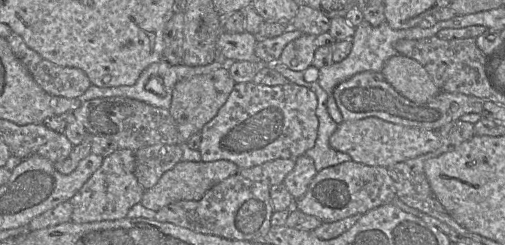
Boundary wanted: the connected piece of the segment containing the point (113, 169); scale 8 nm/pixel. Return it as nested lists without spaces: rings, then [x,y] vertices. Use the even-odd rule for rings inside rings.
[[[116,151],[104,158],[102,165],[69,200],[73,207],[71,221],[81,224],[123,219],[131,207],[141,202],[144,191],[134,172],[124,169],[119,152]]]

